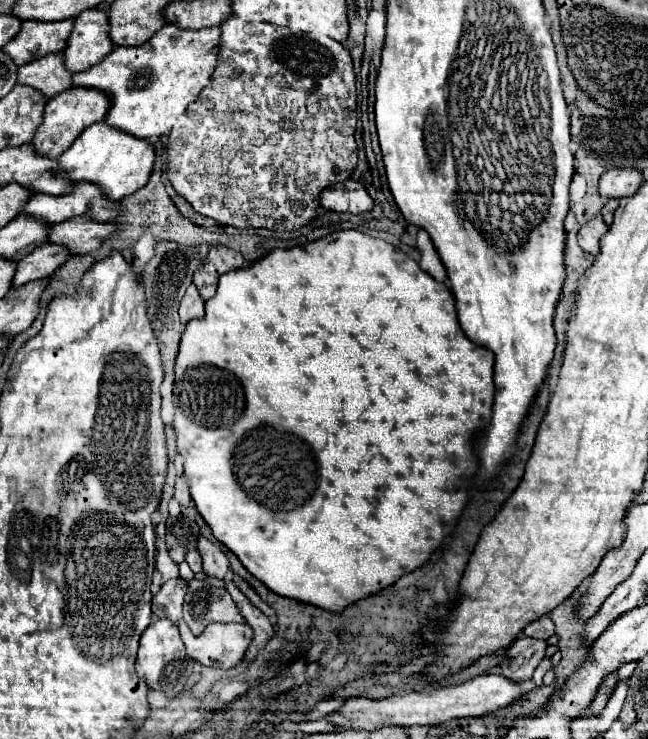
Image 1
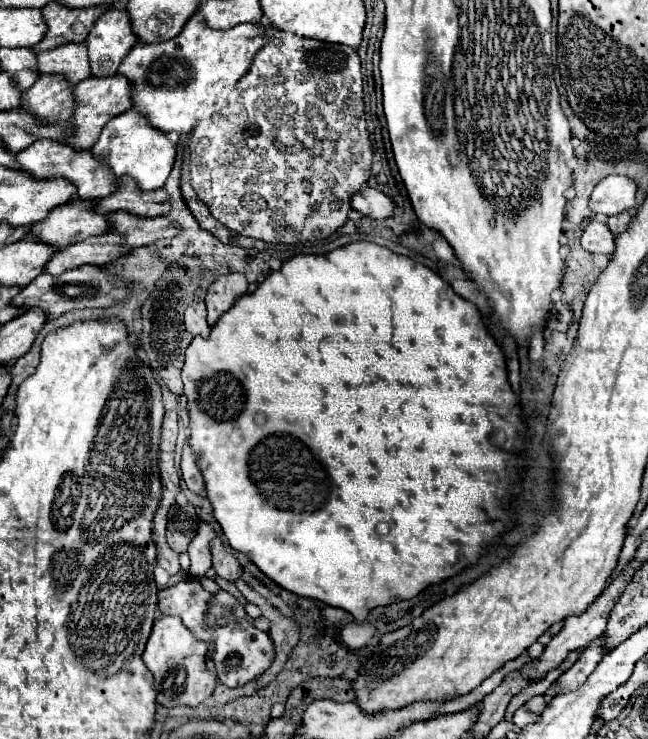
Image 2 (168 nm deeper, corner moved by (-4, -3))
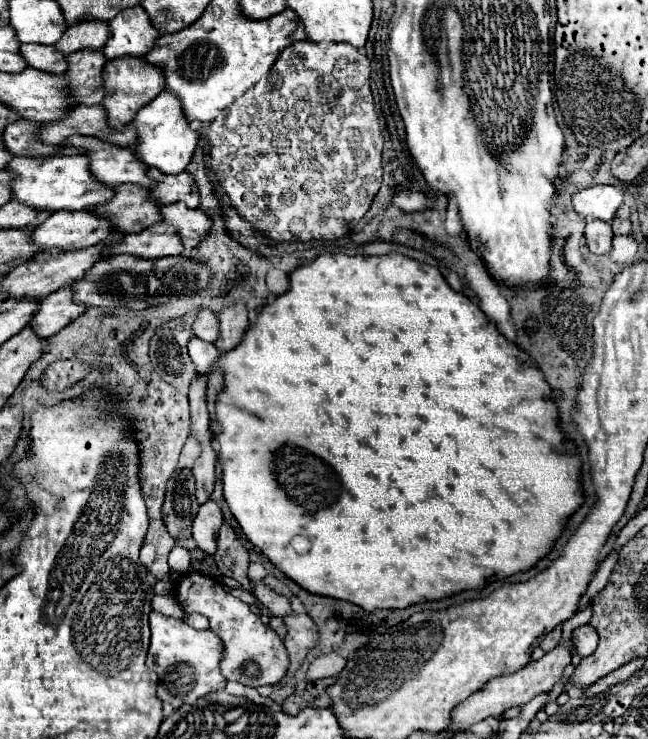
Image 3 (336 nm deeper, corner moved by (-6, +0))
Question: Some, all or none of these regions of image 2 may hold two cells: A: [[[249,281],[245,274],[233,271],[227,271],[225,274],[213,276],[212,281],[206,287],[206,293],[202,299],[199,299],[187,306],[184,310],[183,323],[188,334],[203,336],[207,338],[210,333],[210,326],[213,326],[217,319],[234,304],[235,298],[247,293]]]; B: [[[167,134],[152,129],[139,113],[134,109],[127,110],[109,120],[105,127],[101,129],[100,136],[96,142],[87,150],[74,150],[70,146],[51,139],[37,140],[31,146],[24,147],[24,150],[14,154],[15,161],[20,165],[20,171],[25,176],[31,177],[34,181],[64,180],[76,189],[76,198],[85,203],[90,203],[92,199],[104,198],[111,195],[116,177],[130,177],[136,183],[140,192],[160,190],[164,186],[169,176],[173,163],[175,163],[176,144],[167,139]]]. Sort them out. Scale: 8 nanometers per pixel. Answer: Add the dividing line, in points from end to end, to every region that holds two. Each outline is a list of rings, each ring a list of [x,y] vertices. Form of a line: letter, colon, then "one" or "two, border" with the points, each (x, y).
A: two, border (203, 298), (206, 320), (209, 327)
B: two, border (88, 151), (96, 160), (102, 160), (115, 177)

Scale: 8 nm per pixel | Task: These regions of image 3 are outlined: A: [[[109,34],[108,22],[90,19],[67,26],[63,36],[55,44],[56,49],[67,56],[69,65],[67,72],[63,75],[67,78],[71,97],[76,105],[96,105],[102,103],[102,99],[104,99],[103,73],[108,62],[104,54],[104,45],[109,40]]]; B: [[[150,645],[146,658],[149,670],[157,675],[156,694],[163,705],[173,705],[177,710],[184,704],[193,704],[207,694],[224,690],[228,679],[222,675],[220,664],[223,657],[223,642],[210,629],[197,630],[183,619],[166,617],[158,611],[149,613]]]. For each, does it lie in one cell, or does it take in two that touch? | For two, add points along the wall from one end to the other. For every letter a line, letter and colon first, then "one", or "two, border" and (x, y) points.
A: two, border (103, 48), (82, 48), (73, 51), (67, 56)
B: one

